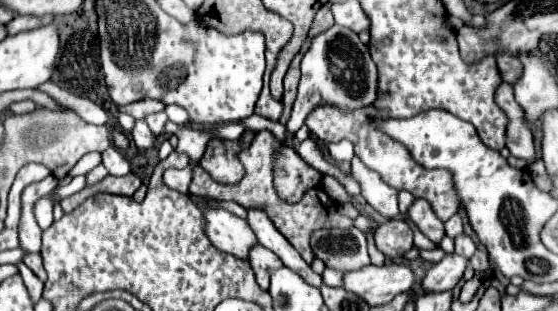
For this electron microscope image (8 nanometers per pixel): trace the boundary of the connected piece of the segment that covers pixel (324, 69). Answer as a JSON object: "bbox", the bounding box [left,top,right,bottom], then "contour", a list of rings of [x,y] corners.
{"bbox":[285,25,377,147],"contour":[[[333,25],[321,35],[313,37],[309,51],[301,61],[301,79],[299,91],[293,105],[291,119],[287,123],[285,145],[293,147],[293,135],[305,123],[307,113],[317,107],[317,103],[331,103],[341,109],[357,109],[363,105],[371,105],[375,101],[377,91],[377,67],[369,57],[367,45],[359,41],[359,35],[347,27]]]}

